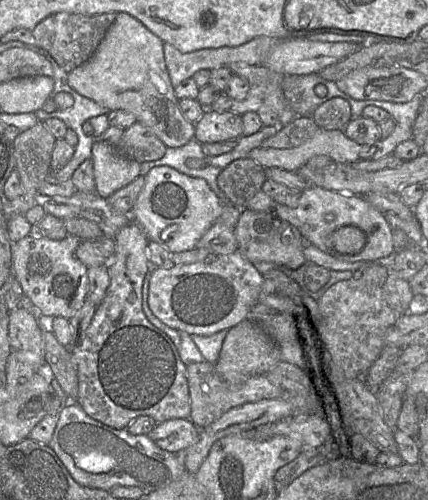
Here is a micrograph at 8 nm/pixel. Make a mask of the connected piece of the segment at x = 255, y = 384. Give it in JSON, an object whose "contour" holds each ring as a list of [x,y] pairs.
{"contour":[[[201,361],[186,366],[191,412],[189,419],[198,428],[204,428],[229,410],[264,399],[280,398],[279,389],[265,375],[255,375],[233,385],[225,382],[216,372],[214,363]]]}

